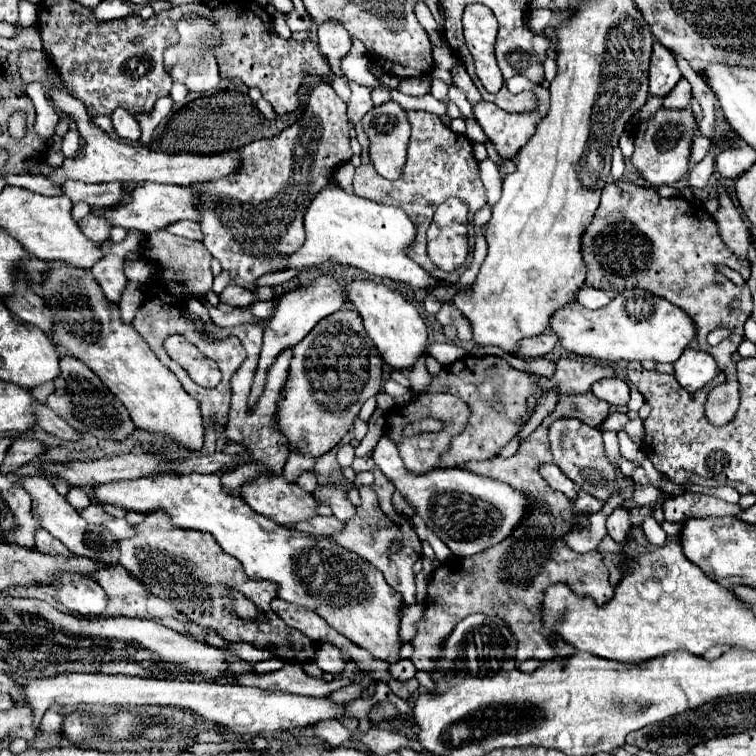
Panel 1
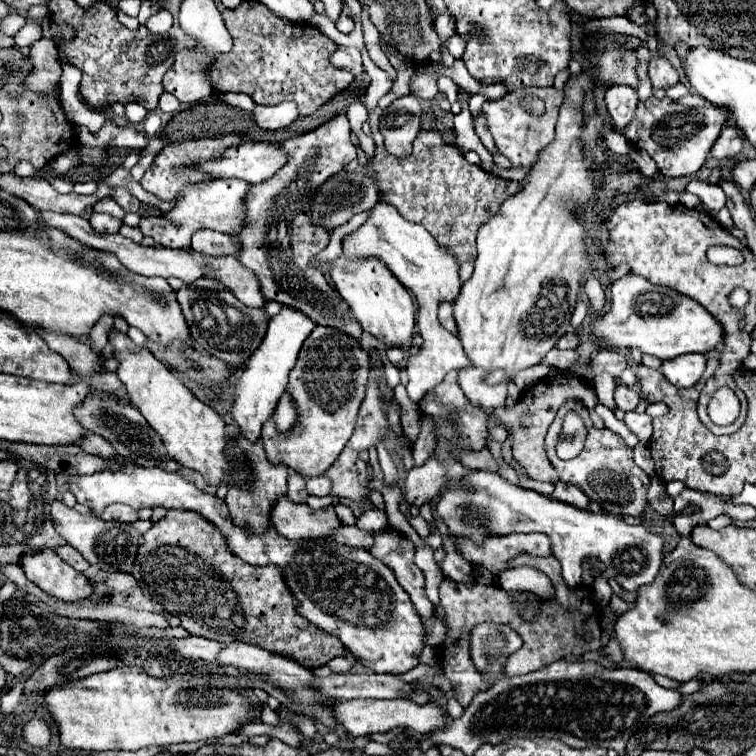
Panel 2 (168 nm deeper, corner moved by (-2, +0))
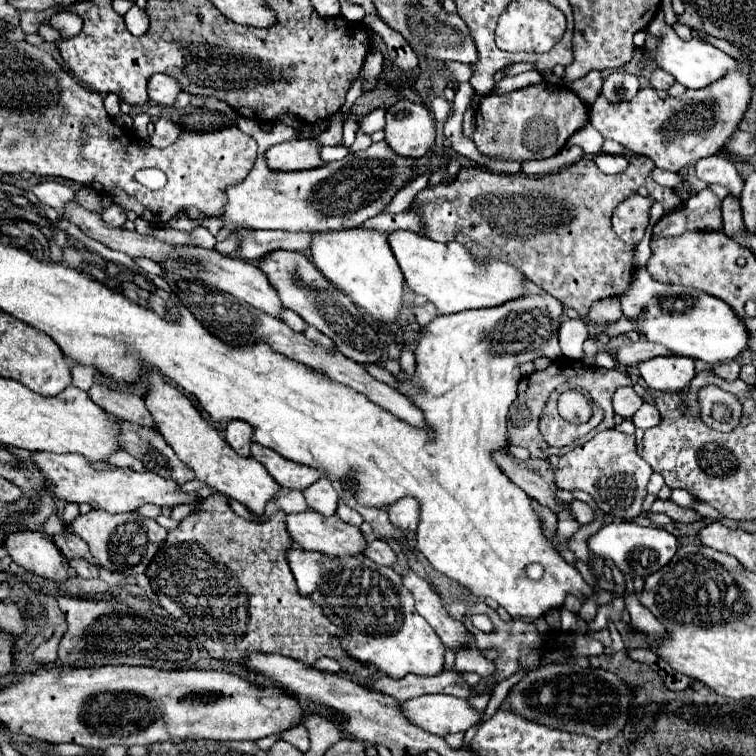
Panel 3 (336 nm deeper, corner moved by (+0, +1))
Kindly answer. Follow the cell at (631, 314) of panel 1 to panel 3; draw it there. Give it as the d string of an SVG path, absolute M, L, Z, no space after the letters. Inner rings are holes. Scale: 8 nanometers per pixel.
M645 268L635 270L627 294L621 294L619 302L623 308L623 316L633 320L641 334L649 342L665 346L671 354L717 364L733 360L737 354L747 350L747 330L735 316L731 306L695 288L651 280Z

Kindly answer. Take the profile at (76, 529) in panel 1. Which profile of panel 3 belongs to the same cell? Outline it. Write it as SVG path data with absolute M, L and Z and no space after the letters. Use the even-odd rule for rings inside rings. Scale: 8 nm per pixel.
M91 510L89 514L79 514L69 524L69 528L73 530L75 536L79 536L89 544L89 550L101 568L119 572L123 576L137 576L145 572L147 562L151 562L155 550L159 550L167 534L167 530L161 528L155 520L141 518L135 512L107 514L105 510Z

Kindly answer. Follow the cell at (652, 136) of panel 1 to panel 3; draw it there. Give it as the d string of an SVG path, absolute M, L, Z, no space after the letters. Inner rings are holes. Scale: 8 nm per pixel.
M739 66L739 70L723 76L719 82L703 90L685 90L681 98L659 98L655 88L641 88L629 102L611 104L599 94L591 106L589 122L609 140L615 140L629 148L633 154L643 154L655 162L657 168L679 172L693 166L697 160L717 154L733 130L739 126L745 108L751 100L751 70Z

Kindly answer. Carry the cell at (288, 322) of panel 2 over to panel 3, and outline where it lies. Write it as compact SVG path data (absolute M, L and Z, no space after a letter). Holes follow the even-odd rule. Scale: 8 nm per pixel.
M231 420L231 422L227 422L225 434L227 434L229 446L239 456L251 454L251 438L253 438L253 426L251 424L247 424L245 420Z

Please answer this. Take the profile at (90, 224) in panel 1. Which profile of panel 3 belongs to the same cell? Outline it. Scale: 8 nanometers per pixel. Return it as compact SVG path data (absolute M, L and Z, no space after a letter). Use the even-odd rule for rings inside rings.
M121 206L105 208L105 210L101 212L101 218L103 218L103 222L107 222L109 226L115 226L115 228L121 228L121 226L123 226L123 222L127 220L125 210L123 210Z

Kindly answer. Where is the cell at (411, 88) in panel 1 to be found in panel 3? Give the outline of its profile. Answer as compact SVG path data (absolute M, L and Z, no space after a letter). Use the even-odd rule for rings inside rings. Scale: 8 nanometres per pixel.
M399 100L385 118L385 142L395 154L421 158L433 148L435 120L423 102Z

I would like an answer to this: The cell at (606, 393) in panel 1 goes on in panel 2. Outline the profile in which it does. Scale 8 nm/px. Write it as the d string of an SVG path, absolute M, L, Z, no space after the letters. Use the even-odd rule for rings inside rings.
M617 385L615 389L615 403L617 403L617 409L623 409L623 411L635 411L637 409L637 403L639 403L639 393L627 385Z

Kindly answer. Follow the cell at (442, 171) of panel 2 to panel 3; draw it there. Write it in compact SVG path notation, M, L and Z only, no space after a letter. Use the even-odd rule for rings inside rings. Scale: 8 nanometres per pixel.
M631 156L629 168L621 174L603 174L593 160L579 160L577 164L551 174L541 180L525 178L519 174L493 174L475 166L463 166L451 184L435 184L423 188L411 210L421 212L423 232L437 242L459 242L463 244L477 262L499 260L519 268L529 280L547 290L551 296L561 300L565 306L577 310L581 316L589 312L595 300L623 294L633 276L633 248L623 244L611 230L611 214L619 202L633 196L645 186L657 202L663 204L665 212L671 212L681 204L671 188L663 188L651 180L649 172L655 164L647 156Z

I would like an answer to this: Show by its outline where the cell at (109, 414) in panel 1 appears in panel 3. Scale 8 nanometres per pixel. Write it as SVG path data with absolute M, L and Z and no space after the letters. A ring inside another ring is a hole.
M117 420L119 422L119 434L117 442L119 446L129 452L131 456L139 458L147 470L153 470L155 474L175 480L177 484L185 484L193 480L195 476L171 450L171 446L163 440L159 432L147 426L133 424L129 420Z

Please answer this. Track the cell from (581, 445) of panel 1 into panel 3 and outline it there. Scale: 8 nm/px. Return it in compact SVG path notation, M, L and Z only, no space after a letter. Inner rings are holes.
M603 430L587 444L573 448L559 458L555 484L563 490L583 490L595 504L615 520L633 520L641 514L647 496L647 482L653 474L651 466L635 452L635 436L617 430Z

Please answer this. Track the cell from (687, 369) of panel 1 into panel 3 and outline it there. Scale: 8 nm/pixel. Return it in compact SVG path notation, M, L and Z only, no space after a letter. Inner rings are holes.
M657 356L641 362L637 368L649 388L663 392L679 392L695 376L695 360L687 356Z

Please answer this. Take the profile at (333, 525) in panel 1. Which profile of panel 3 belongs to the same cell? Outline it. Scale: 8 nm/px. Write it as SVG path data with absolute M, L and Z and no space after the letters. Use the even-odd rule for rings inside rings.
M367 540L367 546L363 550L363 554L367 558L371 558L373 562L381 562L385 566L391 566L397 558L395 558L395 552L391 550L391 546L385 542L385 540Z

